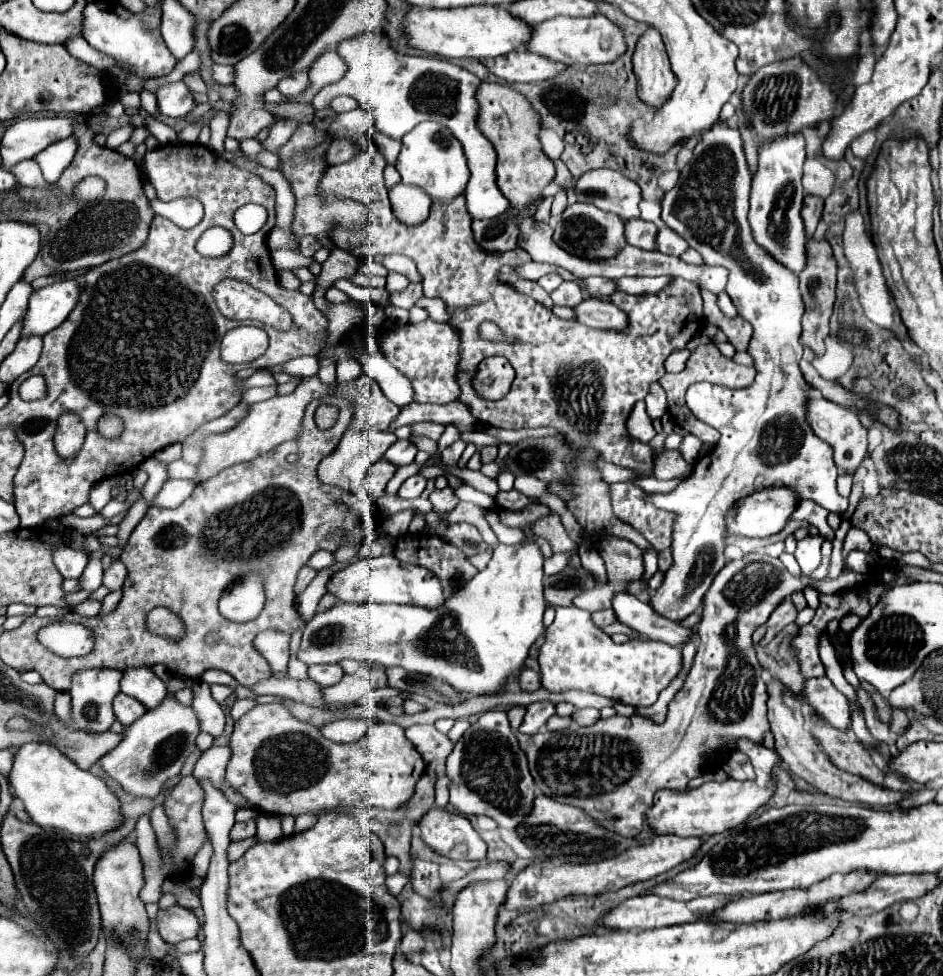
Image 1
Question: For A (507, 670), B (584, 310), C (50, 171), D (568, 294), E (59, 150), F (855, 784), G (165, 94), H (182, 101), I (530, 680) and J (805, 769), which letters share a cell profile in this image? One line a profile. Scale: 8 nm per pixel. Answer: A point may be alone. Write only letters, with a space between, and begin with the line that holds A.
A
B
C E
D
F J
G H
I

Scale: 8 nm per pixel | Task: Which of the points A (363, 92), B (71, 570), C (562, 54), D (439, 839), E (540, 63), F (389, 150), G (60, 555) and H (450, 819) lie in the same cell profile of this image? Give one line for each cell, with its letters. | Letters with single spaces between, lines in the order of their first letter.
A
B G
C
D H
E
F

